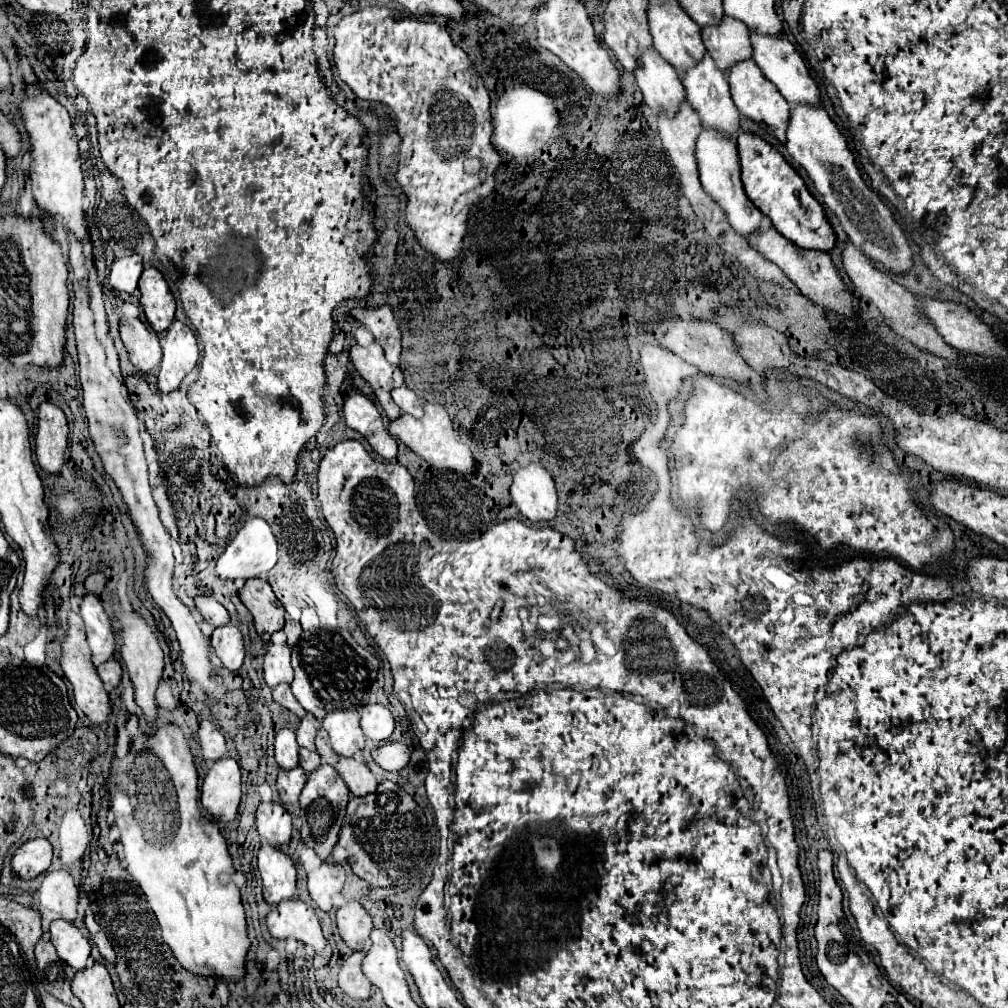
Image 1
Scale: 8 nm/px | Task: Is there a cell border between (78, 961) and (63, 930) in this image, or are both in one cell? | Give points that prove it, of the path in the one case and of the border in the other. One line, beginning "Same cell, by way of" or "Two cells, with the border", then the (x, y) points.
Same cell, by way of (73, 946)

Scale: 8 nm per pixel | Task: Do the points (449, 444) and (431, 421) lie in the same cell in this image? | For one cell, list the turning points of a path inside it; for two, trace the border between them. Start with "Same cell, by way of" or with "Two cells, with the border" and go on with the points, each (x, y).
Same cell, by way of (439, 433)

